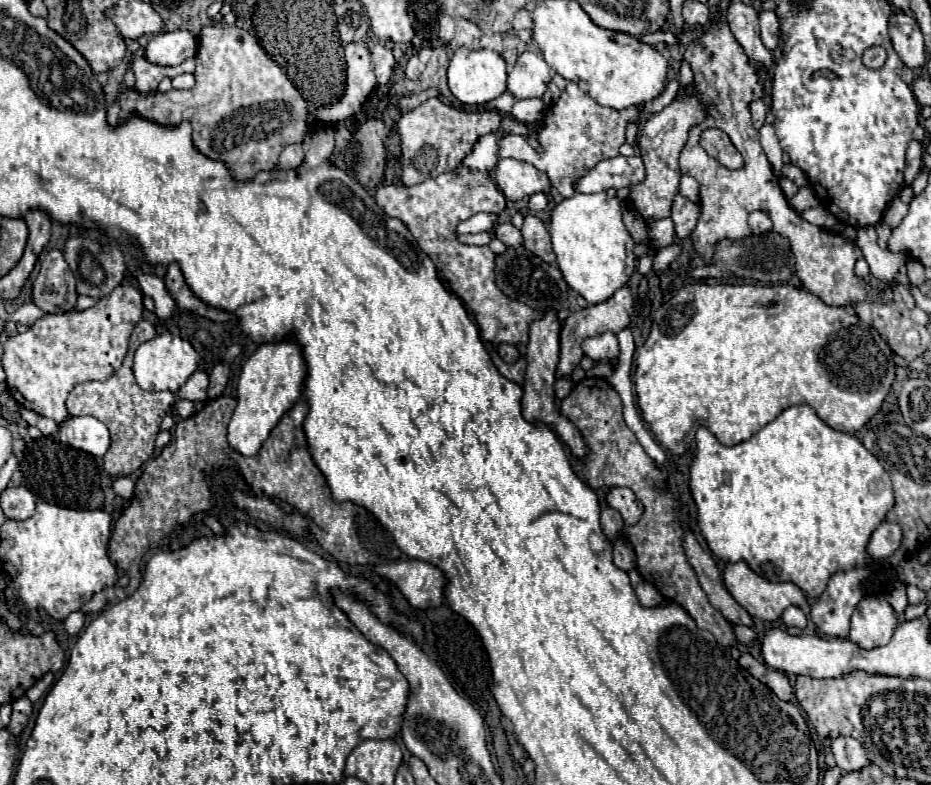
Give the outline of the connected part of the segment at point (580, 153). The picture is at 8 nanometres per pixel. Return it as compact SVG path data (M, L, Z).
M569 81L561 91L561 97L549 107L545 115L545 127L537 133L537 139L545 151L531 163L549 175L551 185L563 197L573 197L575 177L583 177L583 173L587 173L587 169L593 169L601 159L617 157L619 147L625 143L625 127L629 123L637 123L639 115L639 107L621 111L603 109L603 105L597 105L585 91L579 89L577 83Z

